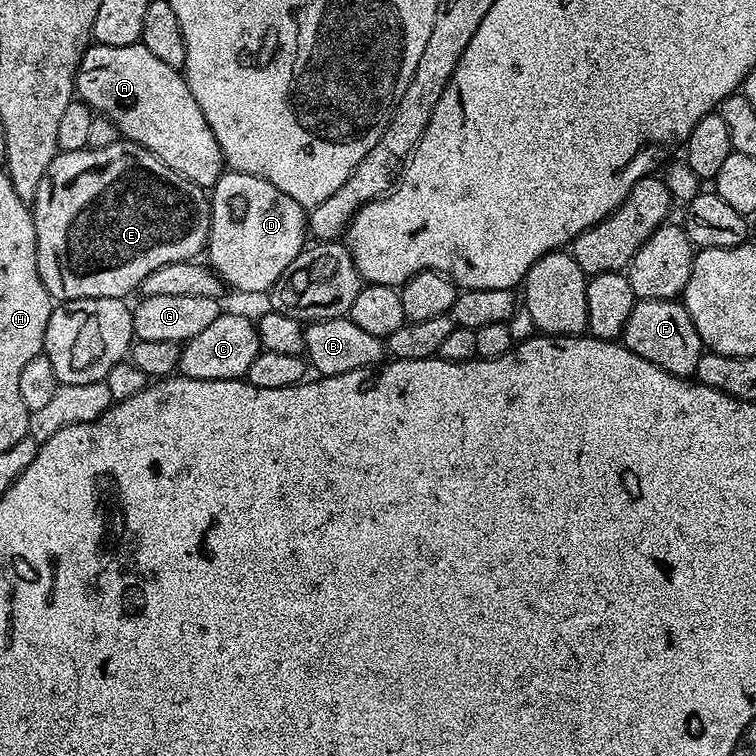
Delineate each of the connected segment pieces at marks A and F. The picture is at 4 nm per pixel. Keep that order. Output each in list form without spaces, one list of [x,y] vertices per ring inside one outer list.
[[[93,43],[80,59],[80,68],[76,71],[76,96],[83,100],[93,113],[110,117],[118,126],[121,137],[141,144],[150,150],[170,170],[178,170],[182,178],[194,182],[199,188],[211,190],[218,178],[226,170],[224,152],[218,146],[218,138],[214,138],[214,130],[210,130],[210,122],[206,122],[206,114],[202,114],[202,106],[194,102],[194,94],[190,94],[188,81],[177,69],[166,66],[162,58],[150,54],[142,43],[126,46],[106,46]]]
[[[637,300],[624,327],[622,343],[638,358],[646,358],[646,362],[654,362],[664,372],[685,378],[695,373],[702,354],[698,330],[694,330],[694,322],[683,303],[676,300]]]

